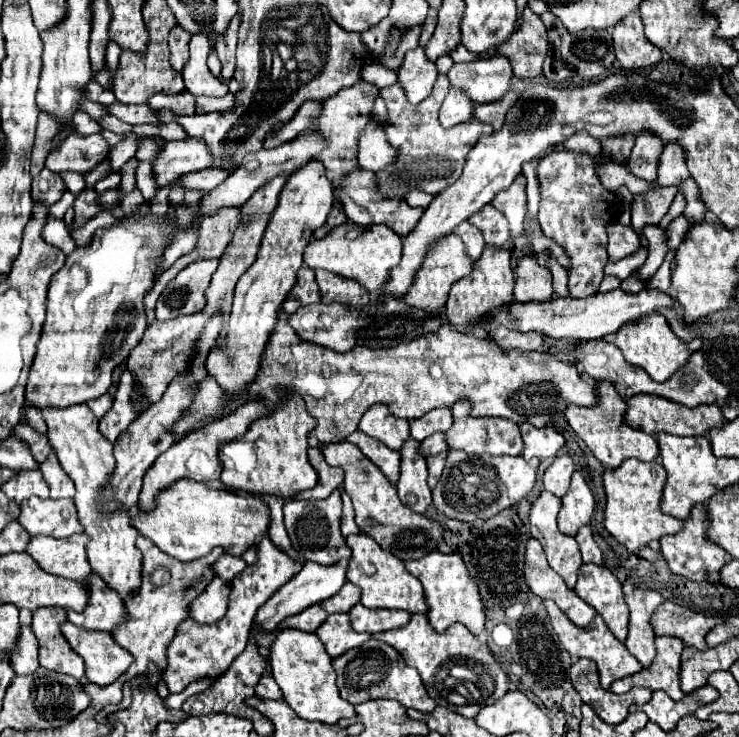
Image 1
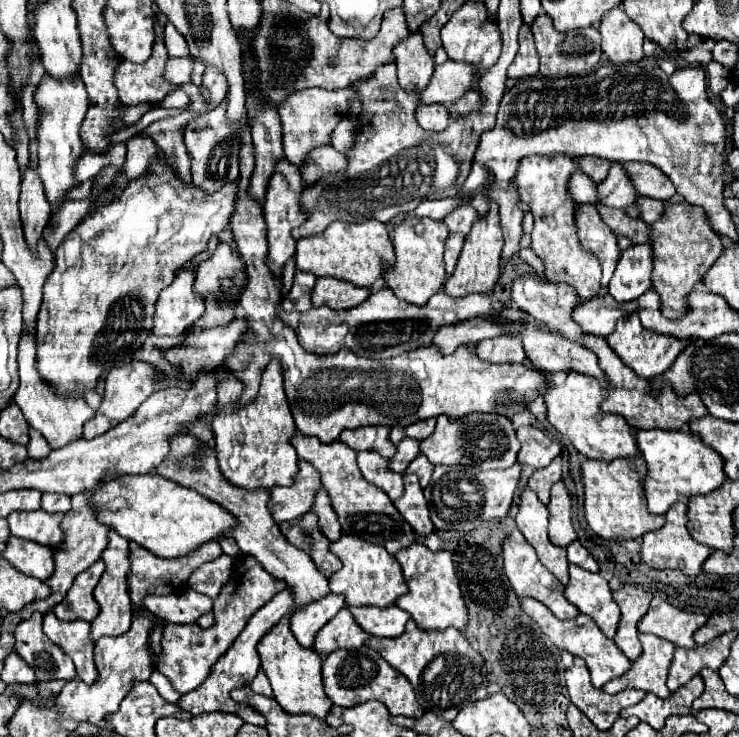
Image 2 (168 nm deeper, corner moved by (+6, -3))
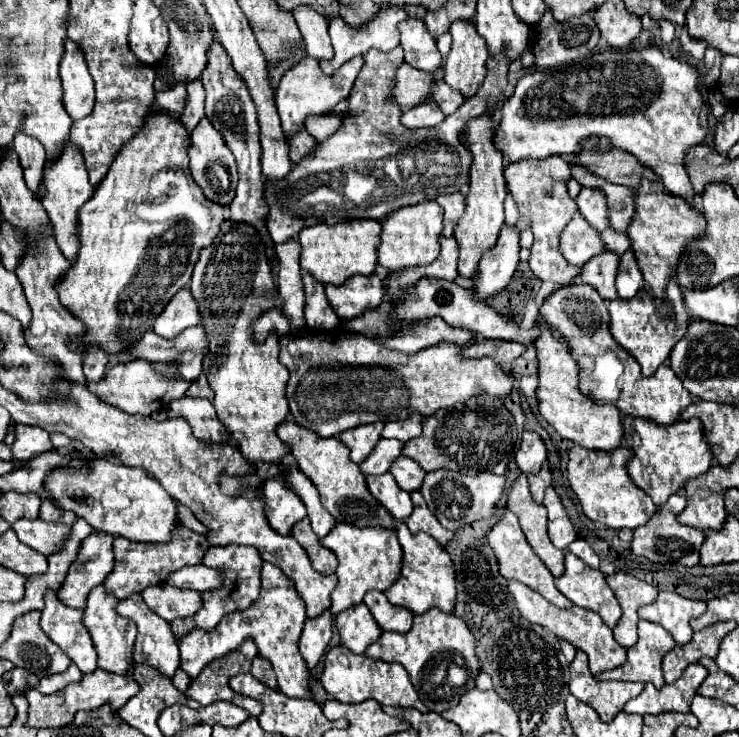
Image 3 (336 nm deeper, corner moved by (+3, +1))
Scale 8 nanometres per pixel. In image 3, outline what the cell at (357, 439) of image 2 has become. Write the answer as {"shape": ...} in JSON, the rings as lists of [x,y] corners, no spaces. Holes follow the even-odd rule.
{"shape":[[[374,422],[368,426],[356,426],[352,430],[346,430],[344,434],[338,434],[340,442],[344,442],[350,448],[350,460],[356,464],[362,464],[364,458],[368,458],[368,454],[372,454],[372,450],[376,448],[376,442],[380,440],[384,424],[382,422]]]}

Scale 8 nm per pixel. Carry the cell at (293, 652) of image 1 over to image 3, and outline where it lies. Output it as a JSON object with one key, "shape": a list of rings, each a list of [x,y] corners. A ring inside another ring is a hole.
{"shape":[[[264,562],[262,564],[262,590],[260,598],[246,610],[236,610],[228,614],[220,624],[204,632],[200,628],[194,628],[192,632],[184,634],[178,642],[180,646],[180,668],[190,676],[190,680],[196,680],[196,676],[202,672],[206,664],[210,664],[216,658],[222,658],[224,654],[236,650],[246,638],[252,638],[258,646],[260,656],[270,660],[278,688],[282,694],[288,698],[310,698],[310,670],[306,660],[298,652],[298,638],[304,626],[304,620],[307,619],[306,610],[302,598],[292,590],[292,582],[282,574],[280,568]]]}

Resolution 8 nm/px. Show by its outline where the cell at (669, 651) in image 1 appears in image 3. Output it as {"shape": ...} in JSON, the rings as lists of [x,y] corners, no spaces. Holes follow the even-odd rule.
{"shape":[[[648,620],[638,624],[638,642],[628,648],[628,660],[616,670],[598,674],[598,680],[630,680],[652,682],[656,688],[664,686],[662,658],[676,646],[674,638],[660,626]]]}

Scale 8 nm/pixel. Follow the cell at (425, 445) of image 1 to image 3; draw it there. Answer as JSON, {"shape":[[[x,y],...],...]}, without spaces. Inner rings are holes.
{"shape":[[[382,438],[376,444],[376,450],[360,464],[360,470],[364,472],[364,476],[368,476],[368,474],[374,474],[374,476],[386,474],[390,470],[392,462],[402,456],[402,450],[404,450],[404,442]]]}

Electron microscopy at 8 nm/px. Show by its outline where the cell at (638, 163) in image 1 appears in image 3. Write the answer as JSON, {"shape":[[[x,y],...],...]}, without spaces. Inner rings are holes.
{"shape":[[[582,188],[580,196],[576,198],[578,210],[584,214],[584,218],[596,228],[606,230],[610,226],[610,214],[608,214],[608,200],[604,196],[604,190],[596,188]]]}

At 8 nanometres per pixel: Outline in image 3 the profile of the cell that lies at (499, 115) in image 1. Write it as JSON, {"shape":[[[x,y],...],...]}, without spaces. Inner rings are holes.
{"shape":[[[440,80],[440,82],[434,82],[434,86],[432,86],[432,90],[430,90],[430,98],[438,102],[438,106],[440,106],[440,110],[442,110],[444,114],[456,112],[456,110],[462,106],[462,102],[464,102],[462,92],[450,88],[450,86],[444,84],[442,80]]]}

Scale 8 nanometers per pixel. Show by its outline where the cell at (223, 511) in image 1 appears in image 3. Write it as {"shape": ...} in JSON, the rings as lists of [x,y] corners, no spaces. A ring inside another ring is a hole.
{"shape":[[[92,458],[90,462],[72,462],[68,468],[54,470],[44,486],[44,496],[52,498],[62,510],[84,518],[96,532],[118,534],[134,542],[164,544],[172,540],[174,530],[180,526],[176,500],[148,470],[114,464],[106,458]]]}

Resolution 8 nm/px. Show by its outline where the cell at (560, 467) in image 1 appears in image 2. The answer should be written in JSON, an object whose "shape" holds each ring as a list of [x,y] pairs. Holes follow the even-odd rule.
{"shape":[[[557,456],[547,468],[541,468],[541,470],[535,470],[529,478],[529,488],[535,490],[535,494],[539,496],[539,500],[543,504],[549,502],[549,490],[551,486],[561,480],[561,458]]]}

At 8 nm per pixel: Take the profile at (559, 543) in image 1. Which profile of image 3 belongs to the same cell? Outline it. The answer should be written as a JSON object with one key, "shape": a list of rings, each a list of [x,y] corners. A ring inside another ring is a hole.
{"shape":[[[522,474],[512,486],[512,490],[508,494],[508,510],[512,510],[518,516],[520,526],[522,526],[532,550],[548,566],[548,570],[554,574],[554,578],[560,578],[564,574],[564,550],[556,548],[550,542],[548,528],[546,528],[546,522],[548,522],[546,508],[544,508],[544,504],[538,504],[532,500],[526,474]]]}

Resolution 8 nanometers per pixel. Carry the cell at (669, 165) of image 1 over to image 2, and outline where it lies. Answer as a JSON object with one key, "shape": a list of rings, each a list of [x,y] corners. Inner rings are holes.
{"shape":[[[623,162],[623,168],[641,196],[649,196],[657,200],[661,198],[669,200],[675,196],[675,188],[669,182],[669,178],[665,178],[665,174],[661,174],[661,170],[657,170],[655,166],[641,162]]]}

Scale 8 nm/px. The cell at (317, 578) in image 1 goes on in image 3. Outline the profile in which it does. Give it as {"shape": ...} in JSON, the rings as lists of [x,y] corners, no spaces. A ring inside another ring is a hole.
{"shape":[[[248,638],[236,650],[226,654],[224,658],[210,662],[200,672],[200,676],[190,682],[190,688],[186,690],[188,698],[200,702],[202,706],[208,706],[208,704],[218,702],[218,700],[234,702],[236,706],[248,710],[252,716],[258,716],[262,712],[260,702],[256,702],[254,698],[240,696],[240,694],[232,694],[232,688],[228,686],[228,680],[232,676],[250,672],[250,666],[252,666],[252,660],[256,658],[256,654],[258,654],[258,648]]]}

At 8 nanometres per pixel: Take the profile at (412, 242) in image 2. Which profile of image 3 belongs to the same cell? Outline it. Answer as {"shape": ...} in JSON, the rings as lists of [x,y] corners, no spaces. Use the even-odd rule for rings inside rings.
{"shape":[[[434,200],[420,202],[416,206],[406,206],[382,222],[380,246],[378,246],[378,264],[388,270],[416,268],[432,264],[440,254],[440,234],[442,234],[442,210]]]}

